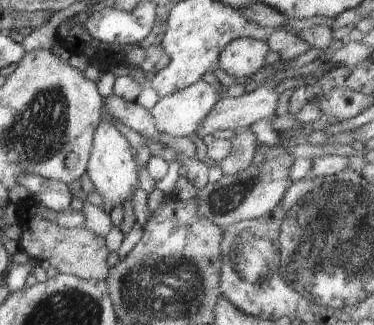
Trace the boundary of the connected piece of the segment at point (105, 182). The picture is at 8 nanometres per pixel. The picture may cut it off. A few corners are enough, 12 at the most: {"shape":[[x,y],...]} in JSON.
{"shape":[[116,125],[96,126],[86,174],[108,215],[140,186]]}

